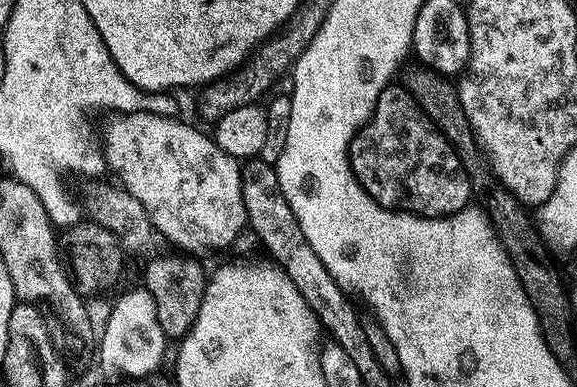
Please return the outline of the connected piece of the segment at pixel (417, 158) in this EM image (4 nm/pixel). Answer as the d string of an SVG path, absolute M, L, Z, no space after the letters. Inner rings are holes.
M389 84L380 93L371 117L352 136L348 144L348 164L357 183L382 207L401 213L415 213L417 217L450 217L471 202L468 200L472 197L472 185L467 175L460 170L461 160L453 153L445 138L440 135L432 137L433 130L427 127L418 116L415 104L409 100L403 84Z

